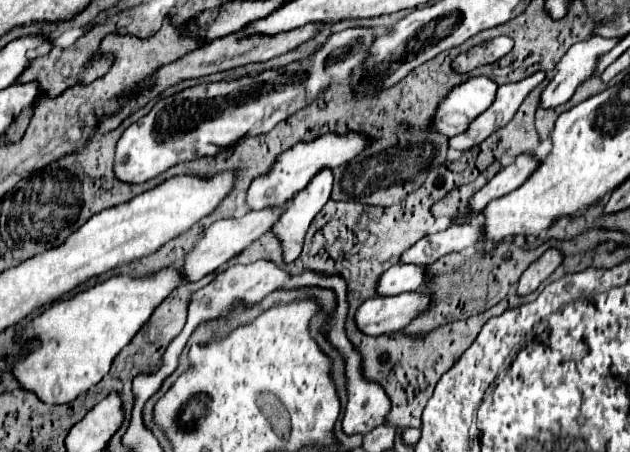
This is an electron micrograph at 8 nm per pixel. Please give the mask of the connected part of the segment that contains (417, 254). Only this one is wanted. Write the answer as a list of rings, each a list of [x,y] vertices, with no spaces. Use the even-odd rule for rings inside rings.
[[[450,225],[444,231],[424,235],[420,241],[416,241],[410,249],[406,249],[400,255],[400,263],[428,265],[448,253],[462,251],[464,247],[478,247],[480,241],[482,241],[480,225]]]

